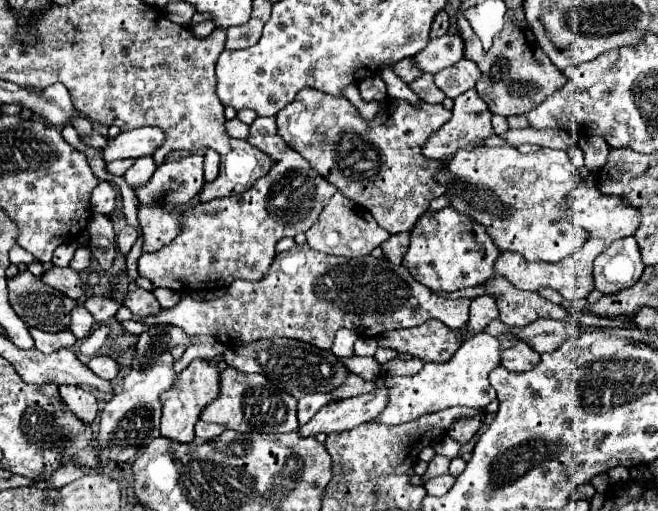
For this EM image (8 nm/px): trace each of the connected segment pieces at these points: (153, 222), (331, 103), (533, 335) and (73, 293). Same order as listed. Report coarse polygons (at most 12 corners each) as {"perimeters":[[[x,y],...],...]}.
{"perimeters":[[[139,205],[143,251],[179,233],[179,209]],[[305,87],[277,133],[379,227],[447,193],[421,147],[443,105],[389,97],[367,121]],[[499,319],[487,325],[527,341],[537,353],[559,349],[579,331],[579,321],[537,319],[521,329]],[[49,267],[41,281],[79,301],[83,281],[71,267]]]}

